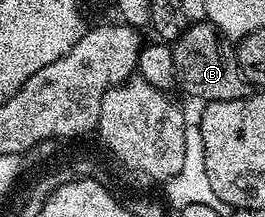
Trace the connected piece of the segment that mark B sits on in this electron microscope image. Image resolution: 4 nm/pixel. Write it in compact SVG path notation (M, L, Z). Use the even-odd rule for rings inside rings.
M210 22L191 23L181 38L174 40L171 47L178 90L183 90L195 99L203 99L204 104L242 99L248 94L249 84L239 74L236 52L232 48L230 51L226 45L228 46L224 36Z

